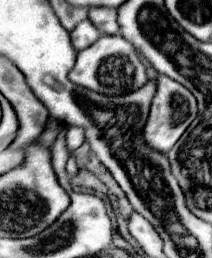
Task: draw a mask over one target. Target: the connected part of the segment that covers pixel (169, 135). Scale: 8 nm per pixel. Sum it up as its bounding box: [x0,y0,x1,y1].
[142,74,196,154]

